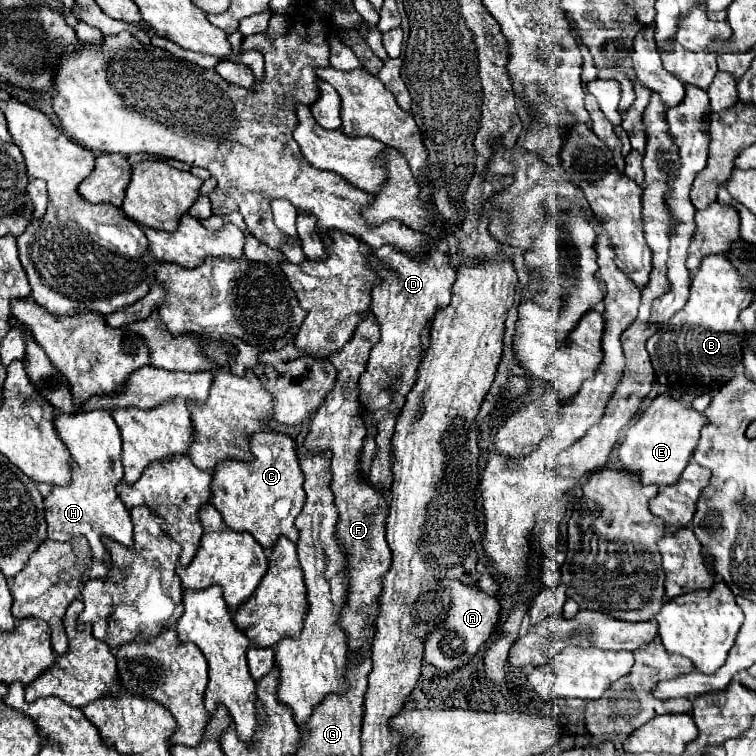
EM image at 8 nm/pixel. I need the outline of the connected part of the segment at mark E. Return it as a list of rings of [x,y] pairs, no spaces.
[[[669,394],[653,398],[649,408],[633,426],[629,426],[625,440],[619,444],[619,460],[623,470],[637,474],[641,484],[675,484],[675,480],[679,480],[681,472],[689,464],[691,452],[697,448],[699,430],[703,424],[705,416],[701,412],[695,412]]]

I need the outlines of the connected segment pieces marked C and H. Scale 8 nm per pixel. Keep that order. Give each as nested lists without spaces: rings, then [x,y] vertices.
[[[265,430],[251,436],[251,452],[255,456],[251,464],[227,460],[215,468],[211,504],[221,512],[229,528],[249,532],[265,550],[275,544],[277,536],[289,536],[291,542],[297,542],[295,518],[303,508],[305,492],[295,442],[281,432]]]
[[[89,410],[89,412],[81,412],[81,414],[61,414],[55,418],[55,428],[71,452],[73,478],[71,478],[71,484],[67,488],[53,488],[53,492],[45,500],[47,538],[67,542],[67,540],[75,540],[77,536],[85,536],[89,546],[91,546],[93,558],[103,560],[111,568],[111,560],[107,556],[109,552],[107,552],[103,538],[111,538],[127,548],[131,548],[131,544],[133,544],[133,528],[131,528],[129,510],[123,506],[123,502],[119,500],[119,494],[117,494],[117,484],[123,480],[119,428],[117,428],[111,412],[107,412],[107,410]]]

